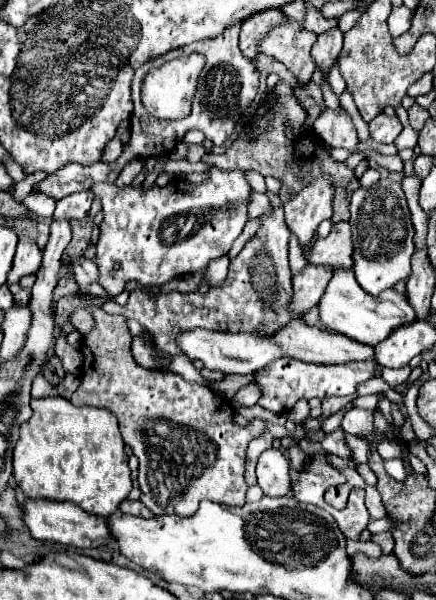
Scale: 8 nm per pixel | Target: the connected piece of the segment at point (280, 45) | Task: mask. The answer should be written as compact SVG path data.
M286 19L274 25L258 43L258 53L284 63L302 83L308 83L314 73L310 57L312 41L314 33L304 31L296 21Z

